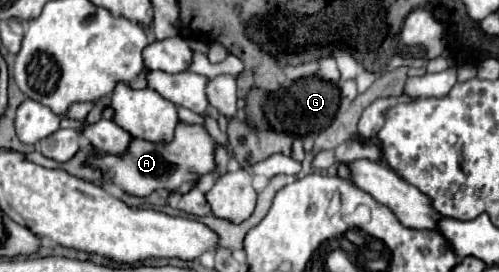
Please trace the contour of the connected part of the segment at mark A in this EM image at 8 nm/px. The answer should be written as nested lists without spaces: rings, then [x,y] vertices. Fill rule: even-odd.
[[[179,122],[171,142],[149,142],[143,138],[133,138],[123,154],[105,154],[95,150],[87,156],[85,166],[91,166],[101,172],[105,184],[113,184],[131,196],[149,196],[157,190],[175,192],[189,184],[195,184],[201,176],[217,168],[215,162],[217,144],[203,124],[185,124]]]

